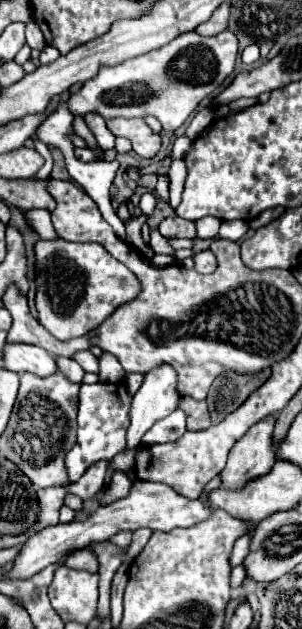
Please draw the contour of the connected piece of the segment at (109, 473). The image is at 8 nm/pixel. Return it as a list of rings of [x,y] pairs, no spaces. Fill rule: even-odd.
[[[128,450],[128,452],[118,454],[114,460],[110,460],[110,466],[108,466],[108,470],[106,470],[104,488],[106,488],[106,484],[110,484],[114,472],[122,472],[122,470],[126,470],[126,474],[130,474],[130,476],[134,474],[134,452],[136,452],[136,450]]]

